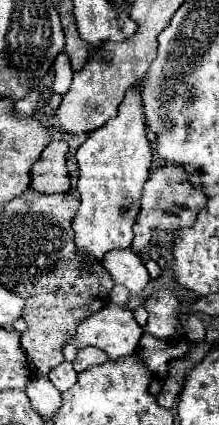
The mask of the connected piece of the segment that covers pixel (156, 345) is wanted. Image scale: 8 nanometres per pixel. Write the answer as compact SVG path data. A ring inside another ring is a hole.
M147 332L141 336L137 352L135 352L153 377L163 378L163 380L168 375L169 363L174 359L187 356L187 353L187 341L183 338L177 340L177 344L167 344L157 340L155 336L149 336Z

